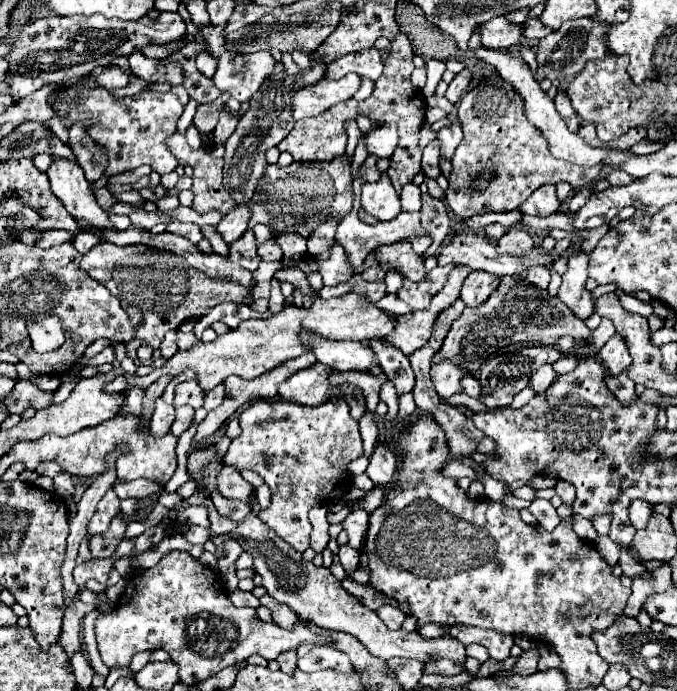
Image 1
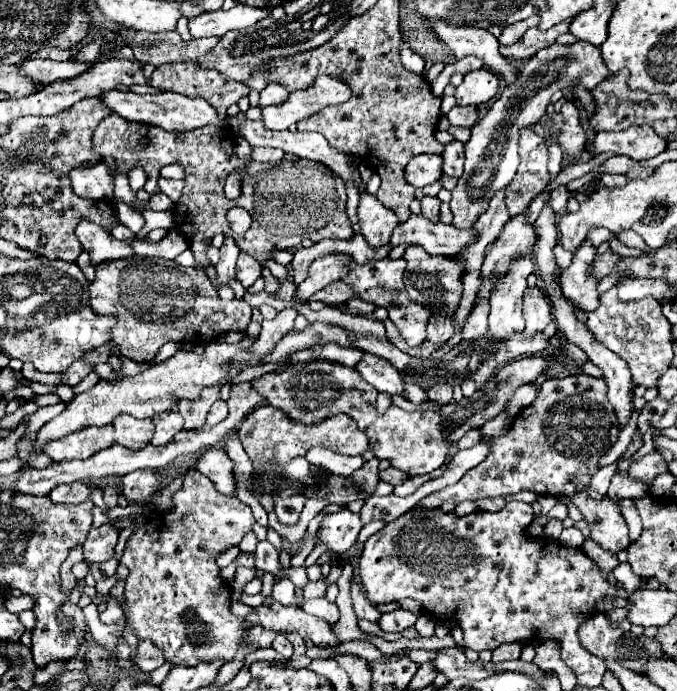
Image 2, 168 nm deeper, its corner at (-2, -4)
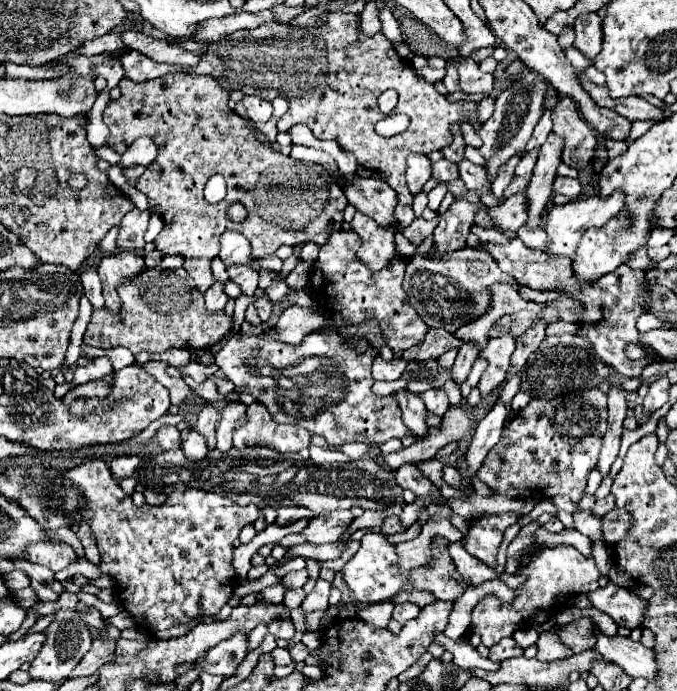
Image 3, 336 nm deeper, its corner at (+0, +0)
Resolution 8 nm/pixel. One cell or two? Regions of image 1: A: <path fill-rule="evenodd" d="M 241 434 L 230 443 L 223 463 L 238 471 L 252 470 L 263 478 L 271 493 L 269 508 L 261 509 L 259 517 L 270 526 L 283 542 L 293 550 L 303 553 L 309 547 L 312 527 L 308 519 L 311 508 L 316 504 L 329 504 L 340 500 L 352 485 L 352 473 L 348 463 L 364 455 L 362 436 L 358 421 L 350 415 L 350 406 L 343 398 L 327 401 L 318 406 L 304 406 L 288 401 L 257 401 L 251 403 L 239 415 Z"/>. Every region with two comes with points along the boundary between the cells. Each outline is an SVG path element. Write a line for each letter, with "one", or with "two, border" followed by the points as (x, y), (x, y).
A: one

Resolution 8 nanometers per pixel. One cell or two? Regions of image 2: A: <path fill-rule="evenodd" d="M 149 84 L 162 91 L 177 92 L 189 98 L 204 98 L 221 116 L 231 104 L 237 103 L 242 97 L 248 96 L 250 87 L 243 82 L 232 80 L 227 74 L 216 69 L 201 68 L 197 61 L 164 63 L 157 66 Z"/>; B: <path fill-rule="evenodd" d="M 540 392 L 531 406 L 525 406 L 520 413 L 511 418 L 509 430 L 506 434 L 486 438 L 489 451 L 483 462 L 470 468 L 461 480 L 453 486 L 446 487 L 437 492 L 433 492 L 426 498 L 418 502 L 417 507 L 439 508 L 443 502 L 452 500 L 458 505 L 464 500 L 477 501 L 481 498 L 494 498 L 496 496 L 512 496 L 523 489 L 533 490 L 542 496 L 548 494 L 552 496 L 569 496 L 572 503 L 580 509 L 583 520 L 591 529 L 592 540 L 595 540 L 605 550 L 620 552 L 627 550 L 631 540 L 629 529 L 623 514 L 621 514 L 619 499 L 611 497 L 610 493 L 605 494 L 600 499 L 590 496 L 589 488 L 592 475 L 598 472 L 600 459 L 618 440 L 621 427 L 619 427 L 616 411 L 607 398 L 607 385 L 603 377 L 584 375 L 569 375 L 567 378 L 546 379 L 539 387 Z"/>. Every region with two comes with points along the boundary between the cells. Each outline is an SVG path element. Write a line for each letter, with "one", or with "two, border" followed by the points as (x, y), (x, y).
A: one
B: one

